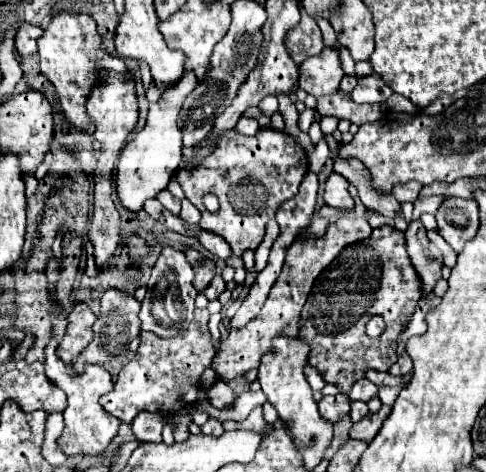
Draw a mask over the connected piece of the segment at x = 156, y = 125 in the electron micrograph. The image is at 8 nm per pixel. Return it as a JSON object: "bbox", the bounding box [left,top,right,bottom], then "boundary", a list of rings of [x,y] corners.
{"bbox":[117,72,207,212],"boundary":[[[187,72],[175,90],[165,90],[159,98],[159,102],[149,106],[149,116],[145,128],[125,146],[119,162],[117,162],[117,194],[121,204],[131,210],[139,212],[143,208],[143,202],[149,198],[155,198],[155,194],[163,188],[167,188],[169,180],[173,178],[175,170],[183,162],[183,144],[181,134],[177,128],[177,114],[185,102],[185,98],[207,78],[199,80],[195,72]]]}

